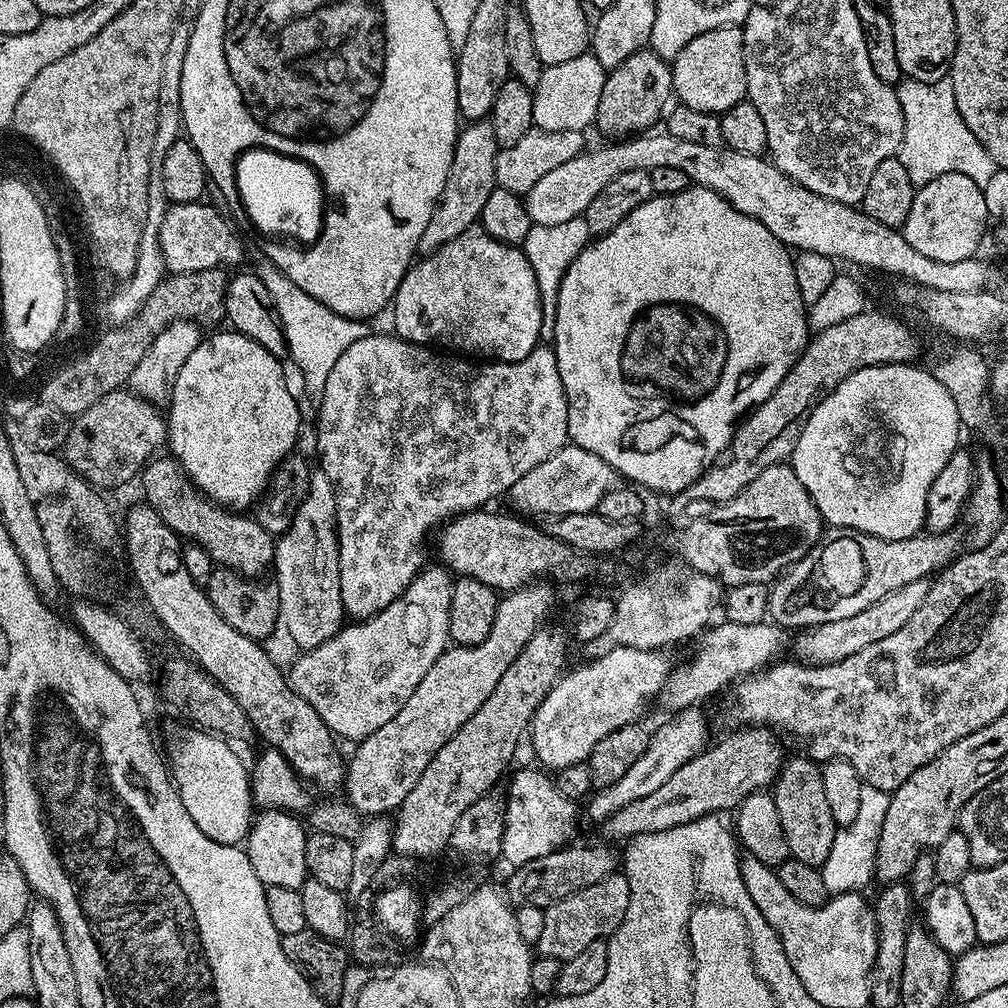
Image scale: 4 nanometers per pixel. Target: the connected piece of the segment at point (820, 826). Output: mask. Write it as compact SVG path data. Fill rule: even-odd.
M804 754L794 757L793 760L785 759L780 765L771 794L778 806L778 818L786 834L791 859L806 862L806 866L823 869L824 863L832 856L832 847L837 847L838 825L834 822L834 814L830 814L829 804L826 803L820 769L821 765L817 761Z

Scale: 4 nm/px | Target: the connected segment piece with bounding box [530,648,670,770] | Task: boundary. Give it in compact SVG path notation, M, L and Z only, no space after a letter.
M615 648L606 654L589 659L587 662L584 662L588 664L582 665L581 668L574 669L573 672L571 672L571 670L565 671L563 675L561 675L560 679L557 680L556 685L554 685L554 687L552 687L550 690L550 694L546 694L546 698L538 706L538 710L534 714L534 718L532 719L530 725L530 740L532 736L532 752L537 756L538 759L541 760L539 763L548 770L559 770L565 768L566 766L583 764L585 761L587 761L588 755L590 755L594 750L594 746L598 746L598 742L602 742L602 738L606 738L606 734L614 734L614 730L618 730L622 726L637 723L637 721L641 719L639 716L643 714L644 707L646 707L648 704L648 696L652 696L652 698L659 697L662 686L668 680L670 663L668 664L668 660L664 656L667 655L665 655L665 653L660 650L651 652L650 650L638 650L637 648Z

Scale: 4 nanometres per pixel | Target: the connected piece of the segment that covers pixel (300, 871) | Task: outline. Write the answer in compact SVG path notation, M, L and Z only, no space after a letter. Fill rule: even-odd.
M280 808L263 809L253 819L246 839L246 851L250 866L254 866L254 874L258 874L258 878L266 886L301 888L304 881L309 879L306 866L308 838L309 833L299 815L283 812Z

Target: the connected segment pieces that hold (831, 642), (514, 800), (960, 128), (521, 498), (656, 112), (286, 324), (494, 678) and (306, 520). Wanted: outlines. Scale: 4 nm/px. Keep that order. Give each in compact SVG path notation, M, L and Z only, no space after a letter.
M927 579L906 582L906 586L886 594L886 598L878 598L874 606L866 606L866 610L861 610L859 614L842 618L839 622L826 622L814 628L803 629L797 635L800 637L796 640L795 659L805 664L833 664L842 658L850 658L850 654L858 654L858 650L866 650L870 642L882 642L882 638L890 638L890 634L902 630L902 626L906 626L906 622L914 618L918 606L926 602L929 587Z
M520 768L511 773L512 781L508 784L504 806L504 833L500 839L500 856L508 866L542 858L565 847L573 839L577 801L566 799L556 789L553 777L547 771L536 768Z
M904 78L896 93L904 115L904 141L900 143L898 159L906 166L909 185L921 186L942 174L964 174L981 186L989 182L997 170L996 163L982 142L974 138L970 126L962 122L951 79L918 82Z
M569 443L558 449L550 458L546 458L546 462L538 462L534 470L522 474L522 478L514 482L514 486L506 496L507 499L512 499L513 506L517 508L513 509L517 513L527 514L529 517L547 518L566 514L586 514L597 511L603 496L616 488L617 484L618 473L602 457L598 454L590 454L590 450L582 450L574 443Z
M651 47L644 48L641 52L630 54L622 66L608 72L602 86L602 98L598 98L595 127L600 127L604 132L643 133L655 125L652 123L660 115L660 119L665 115L669 107L668 99L671 101L673 96L671 63L653 52Z
M260 262L254 272L270 294L272 307L276 309L276 317L286 334L288 356L296 363L296 368L304 379L305 390L313 394L324 392L326 378L330 378L334 362L338 362L338 358L342 358L342 354L350 346L354 346L358 338L369 335L369 325L363 320L351 320L348 316L330 310L322 302L306 294L302 286L294 286L294 282L290 282L290 278L286 278L286 274L282 274L282 270L278 270L273 264Z
M533 582L507 593L496 605L494 626L487 638L469 648L450 646L445 650L438 662L426 670L414 694L406 698L406 706L402 706L386 726L378 726L374 734L355 745L356 753L346 764L346 800L361 817L380 818L395 813L406 794L414 790L418 778L422 778L422 770L430 766L430 758L434 758L476 713L478 706L494 694L494 686L498 686L510 662L522 654L526 642L530 642L532 635L547 621L544 619L556 600L551 586L548 582Z
M319 470L313 471L310 490L292 515L292 525L276 540L274 586L280 595L282 628L297 644L307 650L322 646L346 623L340 585L340 542L336 539L336 491Z

